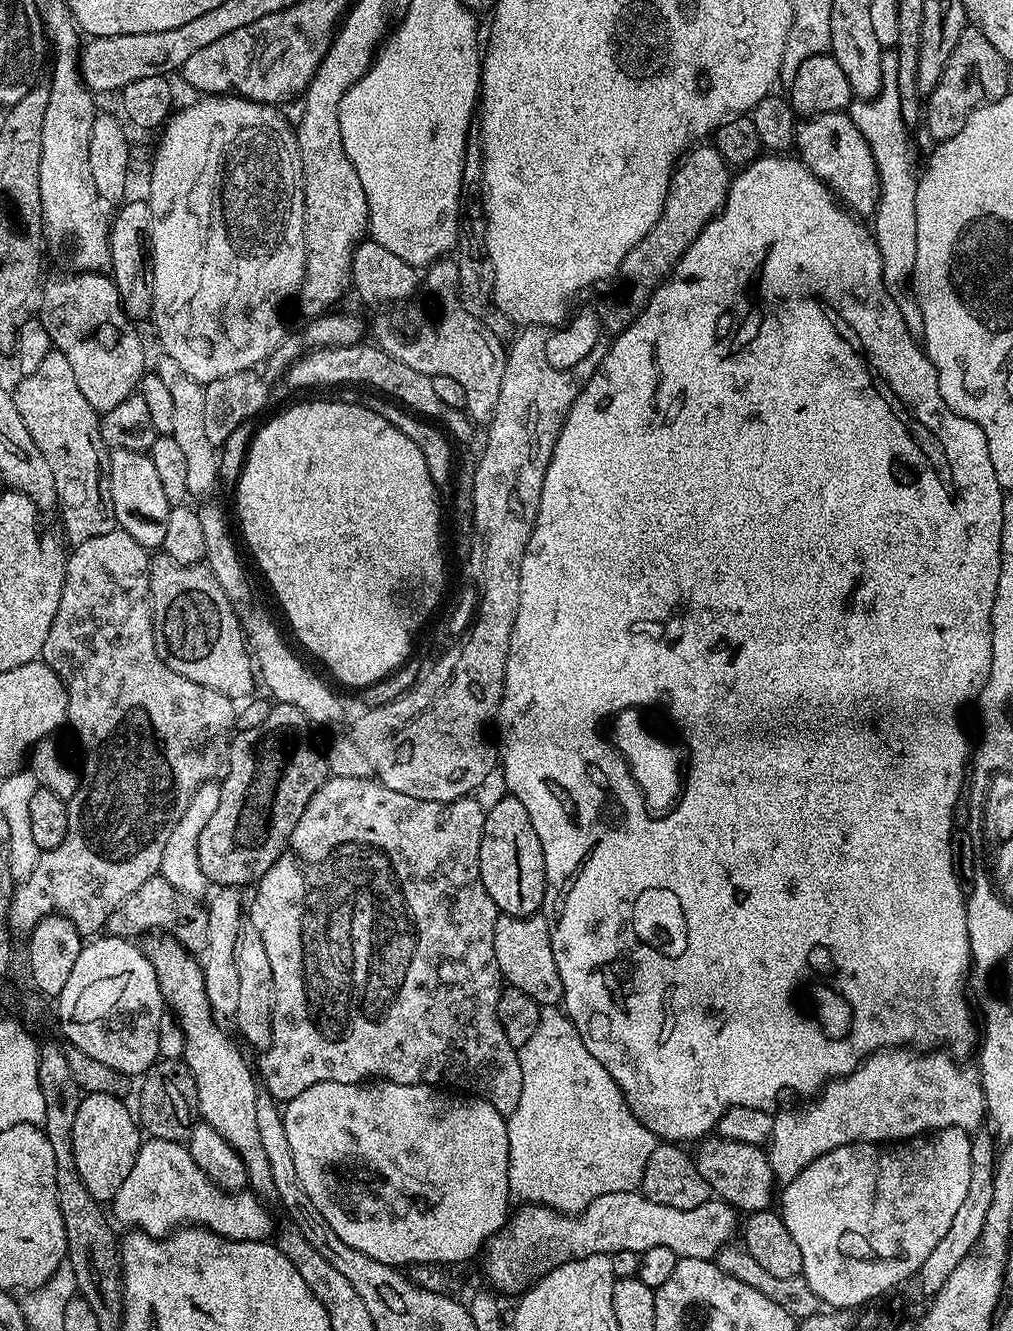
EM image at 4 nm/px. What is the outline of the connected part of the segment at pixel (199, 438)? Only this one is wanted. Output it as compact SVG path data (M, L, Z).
M161 355L154 366L156 375L169 389L174 406L174 430L170 433L186 458L186 486L189 497L208 496L216 488L216 475L220 472L220 460L216 457L217 445L206 438L206 394L203 385L189 377L182 366L169 356Z

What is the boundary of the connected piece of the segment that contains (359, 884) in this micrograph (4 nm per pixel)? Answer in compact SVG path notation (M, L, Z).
M329 775L325 784L314 794L309 804L306 806L302 816L298 819L298 824L289 839L288 849L280 856L274 868L267 870L255 885L256 897L252 900L252 916L250 922L258 934L262 934L262 943L266 945L266 954L270 958L270 970L274 974L274 1006L272 1007L272 1037L270 1046L259 1053L260 1068L258 1064L258 1080L263 1091L277 1102L287 1102L293 1100L302 1090L310 1090L318 1082L342 1082L343 1084L359 1084L368 1082L375 1078L380 1082L390 1084L430 1084L433 1086L448 1086L453 1084L453 1089L467 1094L469 1097L485 1100L507 1118L518 1110L518 1098L522 1098L522 1066L520 1065L520 1054L517 1048L510 1046L506 1042L506 1034L502 1030L500 1020L497 1017L497 1006L502 991L502 977L498 970L498 958L494 958L494 926L496 925L496 904L486 894L486 886L482 886L480 877L480 863L478 854L482 846L482 830L484 829L484 814L482 806L472 796L463 796L460 800L450 802L430 802L422 798L410 798L410 794L398 794L398 790L390 790L386 785L381 784L375 778L366 777L338 777Z

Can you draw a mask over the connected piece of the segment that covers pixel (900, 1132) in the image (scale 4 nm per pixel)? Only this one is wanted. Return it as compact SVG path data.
M901 1046L899 1048L883 1048L881 1052L875 1052L874 1055L868 1056L862 1061L854 1071L848 1076L840 1076L832 1080L820 1089L818 1095L805 1108L788 1108L785 1112L776 1112L772 1118L772 1137L768 1140L766 1151L768 1161L772 1167L772 1173L775 1174L777 1181L781 1185L789 1184L810 1162L822 1158L822 1154L830 1154L830 1150L838 1150L838 1146L847 1144L859 1144L861 1142L903 1142L918 1136L931 1133L933 1130L941 1128L962 1128L965 1130L976 1130L981 1127L980 1124L986 1120L986 1105L984 1103L984 1091L980 1085L980 1073L975 1067L963 1068L960 1064L955 1064L953 1057L944 1050L924 1050L928 1052L912 1052L911 1047Z

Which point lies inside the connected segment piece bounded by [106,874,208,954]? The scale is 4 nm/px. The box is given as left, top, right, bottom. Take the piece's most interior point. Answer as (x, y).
(155, 904)

